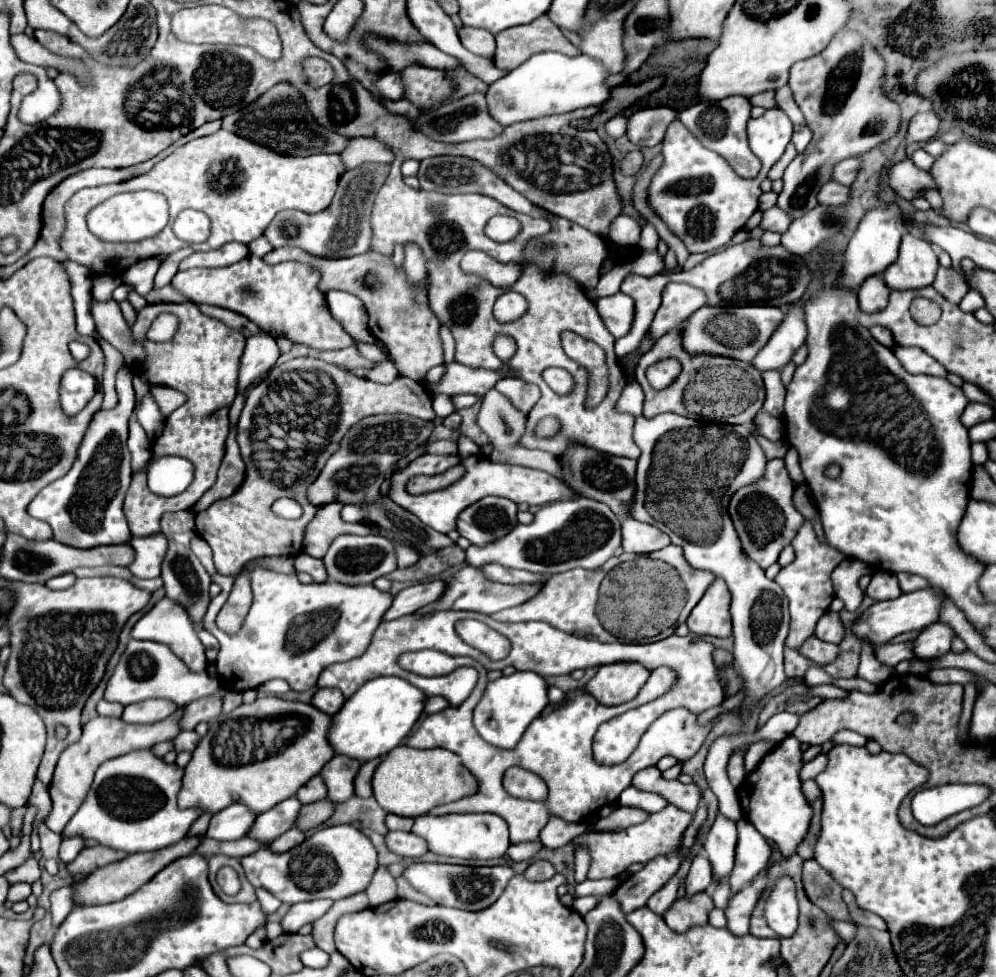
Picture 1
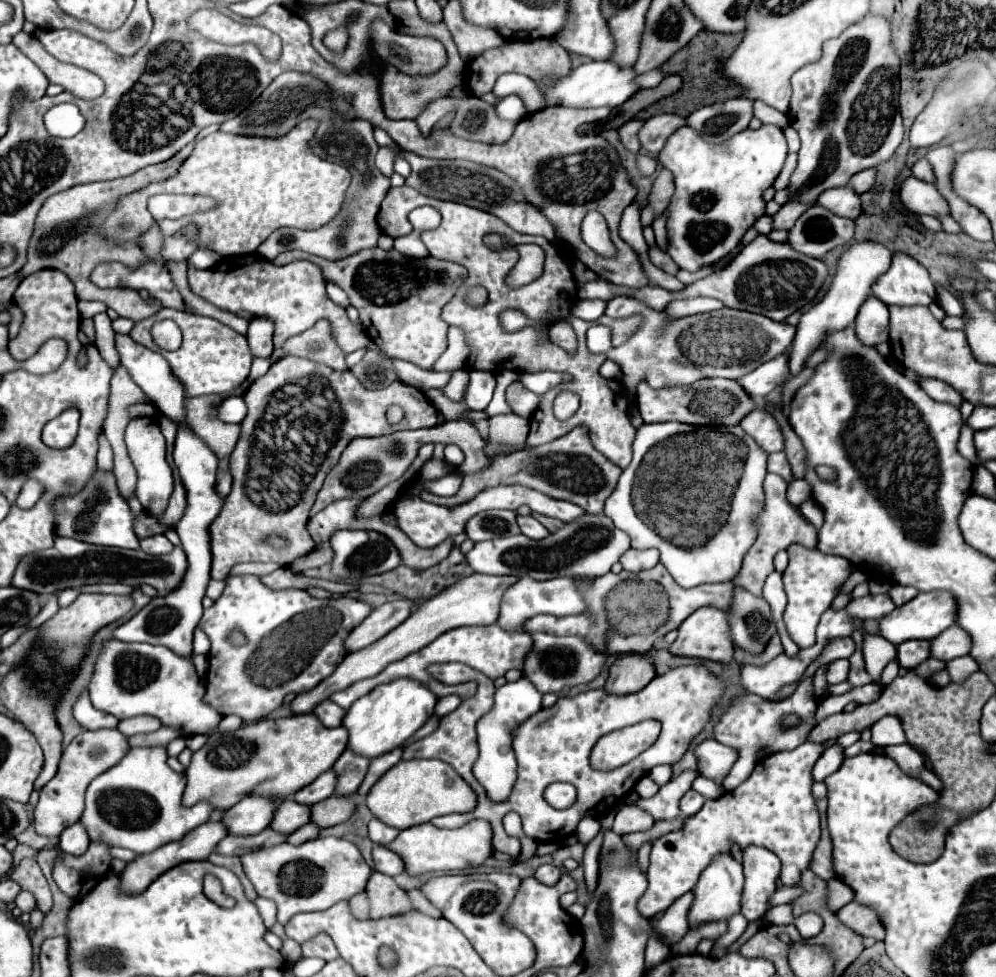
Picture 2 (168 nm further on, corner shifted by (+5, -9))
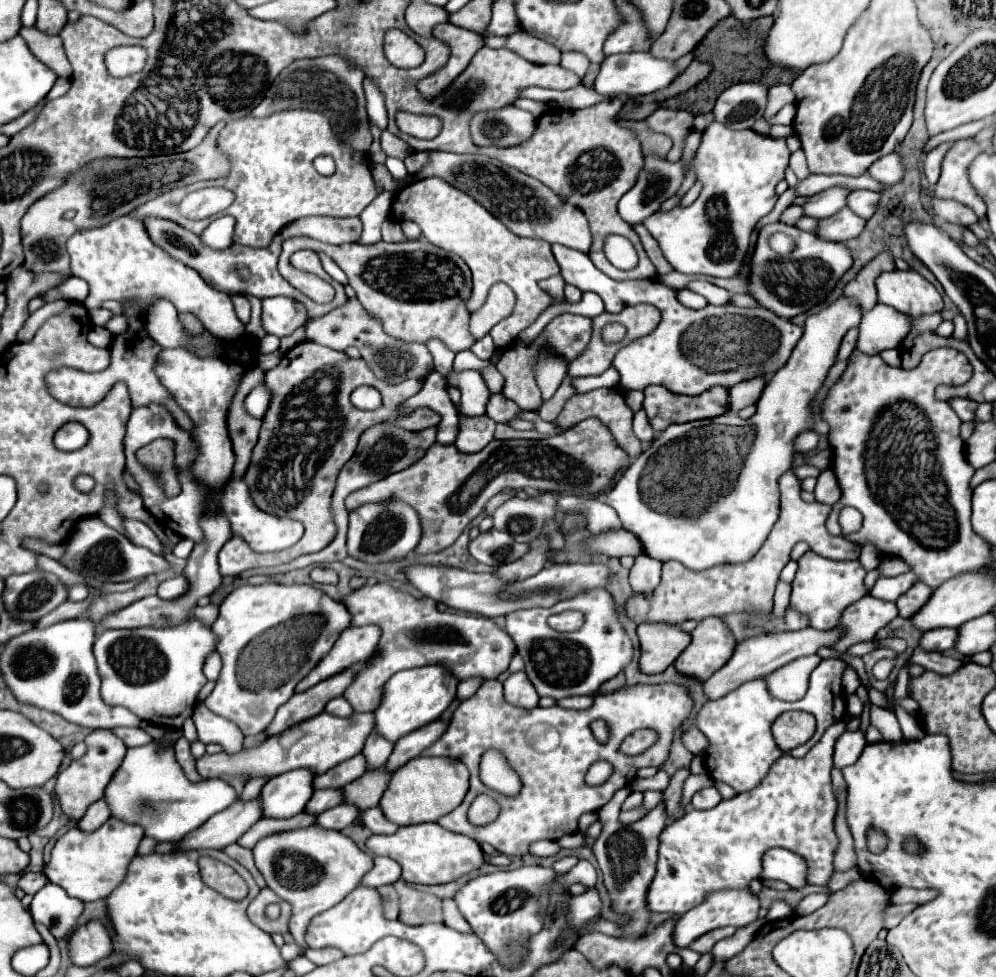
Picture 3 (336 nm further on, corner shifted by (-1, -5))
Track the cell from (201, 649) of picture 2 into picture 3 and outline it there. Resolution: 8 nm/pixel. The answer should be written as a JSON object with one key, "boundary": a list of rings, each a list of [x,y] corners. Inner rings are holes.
{"boundary":[[[206,605],[206,607],[196,607],[194,611],[192,611],[202,623],[206,623],[206,625],[212,625],[214,621],[216,621],[216,617],[218,617],[218,607],[216,605]]]}

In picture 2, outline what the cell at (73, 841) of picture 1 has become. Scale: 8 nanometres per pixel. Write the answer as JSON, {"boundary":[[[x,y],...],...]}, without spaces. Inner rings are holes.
{"boundary":[[[80,823],[70,825],[62,835],[60,835],[60,851],[66,855],[82,855],[90,847],[90,839]]]}

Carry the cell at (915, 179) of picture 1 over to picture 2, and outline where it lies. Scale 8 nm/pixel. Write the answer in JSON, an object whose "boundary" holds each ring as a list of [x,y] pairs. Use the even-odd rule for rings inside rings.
{"boundary":[[[906,177],[900,185],[900,203],[914,215],[946,215],[948,201],[938,193],[936,183],[926,183],[916,177]]]}

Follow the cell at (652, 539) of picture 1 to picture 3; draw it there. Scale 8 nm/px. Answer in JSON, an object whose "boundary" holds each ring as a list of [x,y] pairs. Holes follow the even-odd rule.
{"boundary":[[[638,555],[634,567],[630,569],[630,587],[636,595],[650,595],[656,585],[660,583],[660,569],[662,563],[648,557],[648,555]]]}

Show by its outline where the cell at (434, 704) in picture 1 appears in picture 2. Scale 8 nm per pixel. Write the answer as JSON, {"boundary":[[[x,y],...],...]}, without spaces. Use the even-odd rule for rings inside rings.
{"boundary":[[[452,695],[452,697],[440,697],[436,707],[434,707],[434,715],[436,717],[444,717],[444,715],[452,713],[458,705],[460,705],[460,697],[456,697],[456,695]]]}

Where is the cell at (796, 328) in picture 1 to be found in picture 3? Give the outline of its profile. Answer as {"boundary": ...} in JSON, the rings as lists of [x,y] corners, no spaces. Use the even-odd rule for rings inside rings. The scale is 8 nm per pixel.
{"boundary":[[[756,377],[754,381],[744,381],[728,391],[728,413],[738,413],[740,409],[754,405],[764,389],[764,377]]]}

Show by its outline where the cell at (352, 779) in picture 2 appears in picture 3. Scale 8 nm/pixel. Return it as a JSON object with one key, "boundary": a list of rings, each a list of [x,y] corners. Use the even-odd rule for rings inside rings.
{"boundary":[[[372,733],[368,739],[366,739],[366,745],[362,749],[362,755],[366,757],[368,761],[368,769],[380,769],[386,765],[390,753],[394,749],[394,743],[388,741],[386,737],[380,737],[380,733]]]}

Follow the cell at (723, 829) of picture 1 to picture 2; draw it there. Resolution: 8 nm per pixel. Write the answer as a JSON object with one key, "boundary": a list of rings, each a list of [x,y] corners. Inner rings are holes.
{"boundary":[[[718,853],[718,857],[714,857],[714,861],[702,871],[702,875],[694,887],[694,903],[688,913],[690,925],[716,921],[716,919],[728,919],[730,915],[738,913],[742,885],[744,885],[742,865],[730,853]]]}

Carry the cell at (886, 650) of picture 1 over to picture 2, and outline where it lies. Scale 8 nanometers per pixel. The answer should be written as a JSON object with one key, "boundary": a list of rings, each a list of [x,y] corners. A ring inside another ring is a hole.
{"boundary":[[[904,641],[898,645],[898,661],[902,667],[912,669],[930,655],[930,641]]]}

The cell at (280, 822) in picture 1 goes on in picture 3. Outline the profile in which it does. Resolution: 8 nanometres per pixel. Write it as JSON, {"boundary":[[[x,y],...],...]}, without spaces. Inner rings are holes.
{"boundary":[[[318,789],[318,791],[314,791],[312,799],[308,801],[306,811],[314,813],[314,815],[320,815],[322,811],[340,805],[342,799],[344,799],[342,789]]]}

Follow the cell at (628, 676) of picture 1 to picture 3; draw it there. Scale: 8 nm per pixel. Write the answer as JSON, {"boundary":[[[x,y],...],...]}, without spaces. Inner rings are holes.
{"boundary":[[[640,623],[638,637],[642,651],[640,669],[648,675],[662,673],[668,665],[672,665],[692,639],[678,625],[668,623]]]}

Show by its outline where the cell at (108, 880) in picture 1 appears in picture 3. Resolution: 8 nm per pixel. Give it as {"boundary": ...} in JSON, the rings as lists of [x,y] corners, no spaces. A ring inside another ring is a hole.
{"boundary":[[[238,799],[222,813],[210,817],[194,833],[188,833],[188,837],[178,843],[178,849],[224,849],[226,845],[236,843],[258,819],[262,819],[260,799]]]}

